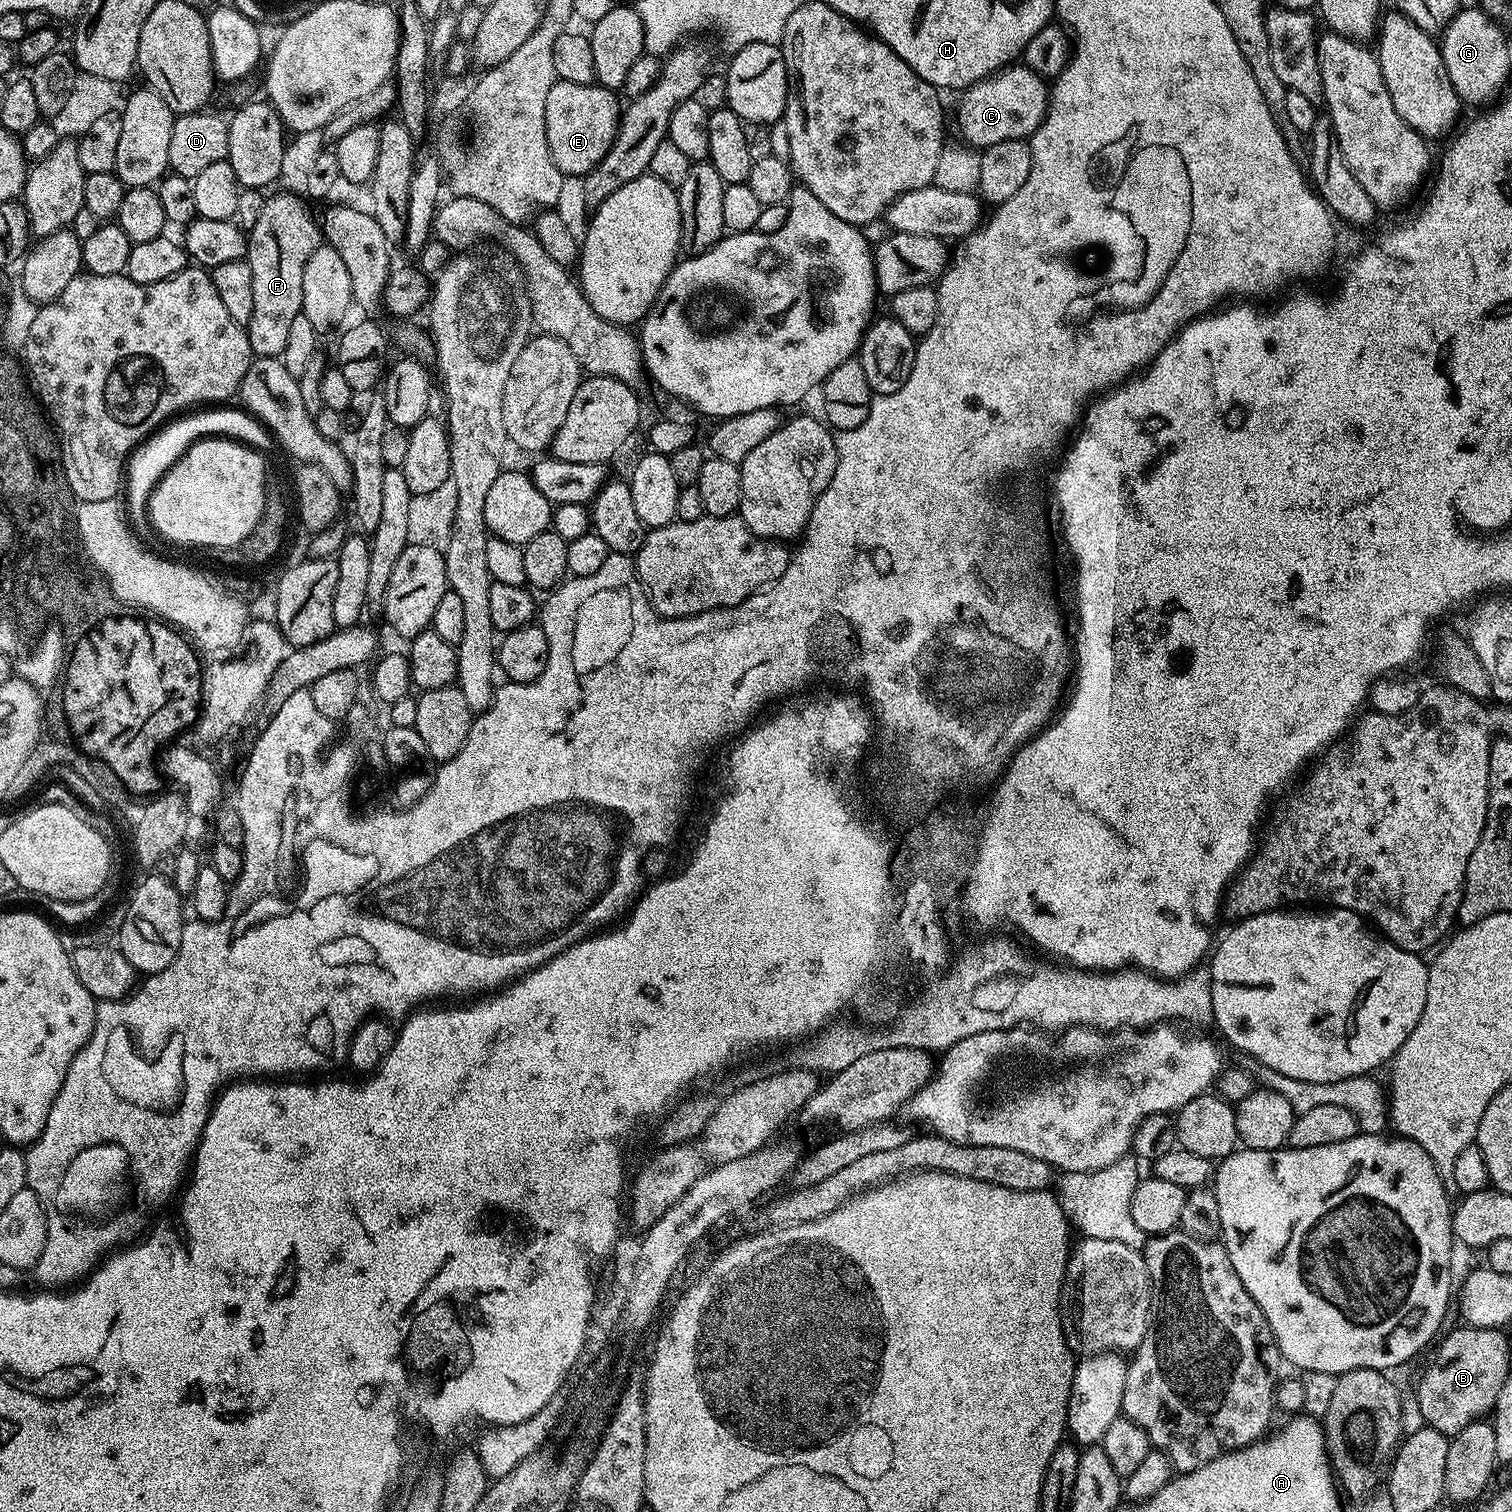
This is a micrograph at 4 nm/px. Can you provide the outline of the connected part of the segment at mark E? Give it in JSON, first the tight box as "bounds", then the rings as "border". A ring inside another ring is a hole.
{"bounds":[546,80,622,178],"border":[[[557,80],[554,86],[550,86],[550,94],[546,94],[546,142],[550,146],[550,154],[563,172],[565,177],[583,178],[606,158],[610,146],[616,137],[616,131],[620,128],[622,104],[616,101],[617,93],[610,88],[602,88],[599,84],[587,84],[578,86],[574,82]]]}

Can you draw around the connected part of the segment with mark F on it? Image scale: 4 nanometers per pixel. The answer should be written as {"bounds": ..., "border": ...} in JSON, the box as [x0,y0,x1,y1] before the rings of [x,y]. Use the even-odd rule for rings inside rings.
{"bounds":[246,192,322,357],"border":[[[280,192],[277,196],[269,195],[262,206],[262,215],[258,222],[247,233],[250,275],[254,289],[254,310],[250,313],[250,322],[246,326],[250,350],[253,357],[270,356],[283,357],[286,342],[290,338],[290,325],[294,318],[302,314],[302,270],[306,266],[306,258],[314,254],[314,250],[322,243],[322,228],[314,217],[308,213],[308,208],[296,196],[287,196]]]}

